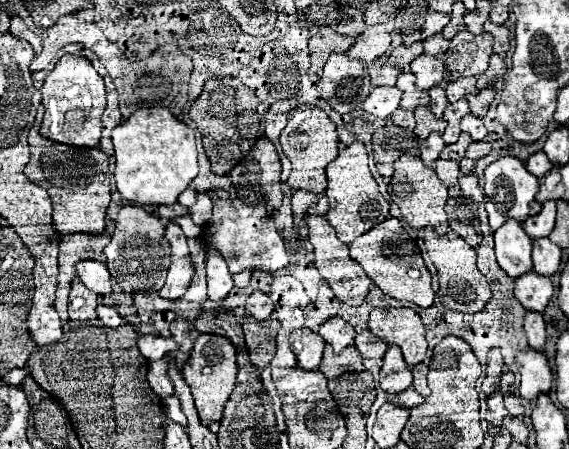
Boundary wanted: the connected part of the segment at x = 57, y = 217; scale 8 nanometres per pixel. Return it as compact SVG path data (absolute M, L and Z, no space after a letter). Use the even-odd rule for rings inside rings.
M41 107L35 123L29 131L31 161L25 167L29 181L45 187L53 203L53 229L59 235L69 233L91 233L99 235L105 231L105 211L109 205L109 157L101 149L79 149L61 143L53 143L39 135Z

